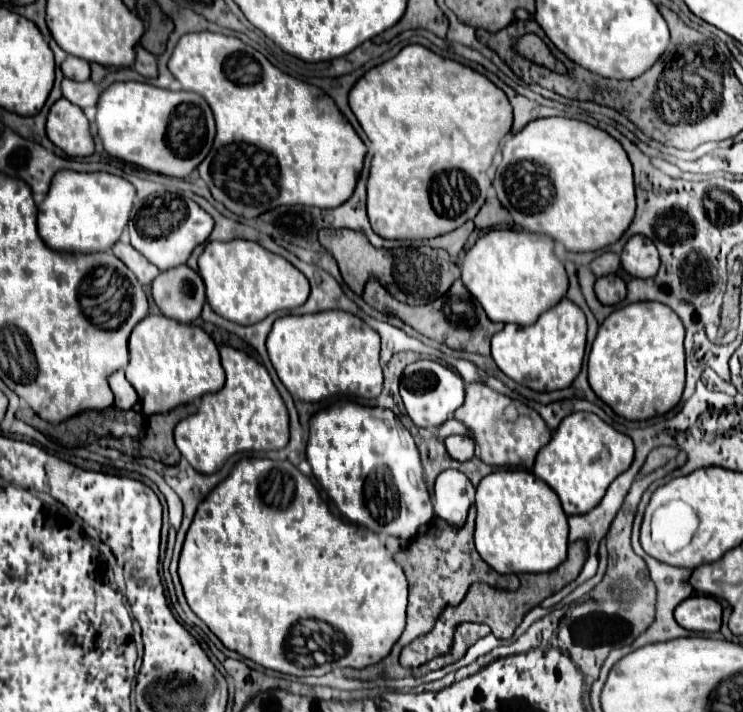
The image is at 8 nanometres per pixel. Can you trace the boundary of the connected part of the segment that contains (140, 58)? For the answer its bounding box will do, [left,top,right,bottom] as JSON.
[133,46,157,78]

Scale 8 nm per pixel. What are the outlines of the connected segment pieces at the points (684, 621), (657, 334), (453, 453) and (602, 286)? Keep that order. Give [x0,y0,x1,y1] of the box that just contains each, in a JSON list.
[[675,596,721,632],[589,302,685,420],[445,436,475,462],[595,274,625,304]]

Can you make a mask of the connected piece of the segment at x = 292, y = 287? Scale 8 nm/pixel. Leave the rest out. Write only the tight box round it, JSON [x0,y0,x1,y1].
[199,240,309,324]

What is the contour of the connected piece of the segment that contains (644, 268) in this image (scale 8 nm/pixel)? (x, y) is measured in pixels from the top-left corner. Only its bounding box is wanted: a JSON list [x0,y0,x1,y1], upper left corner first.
[619,234,659,278]

